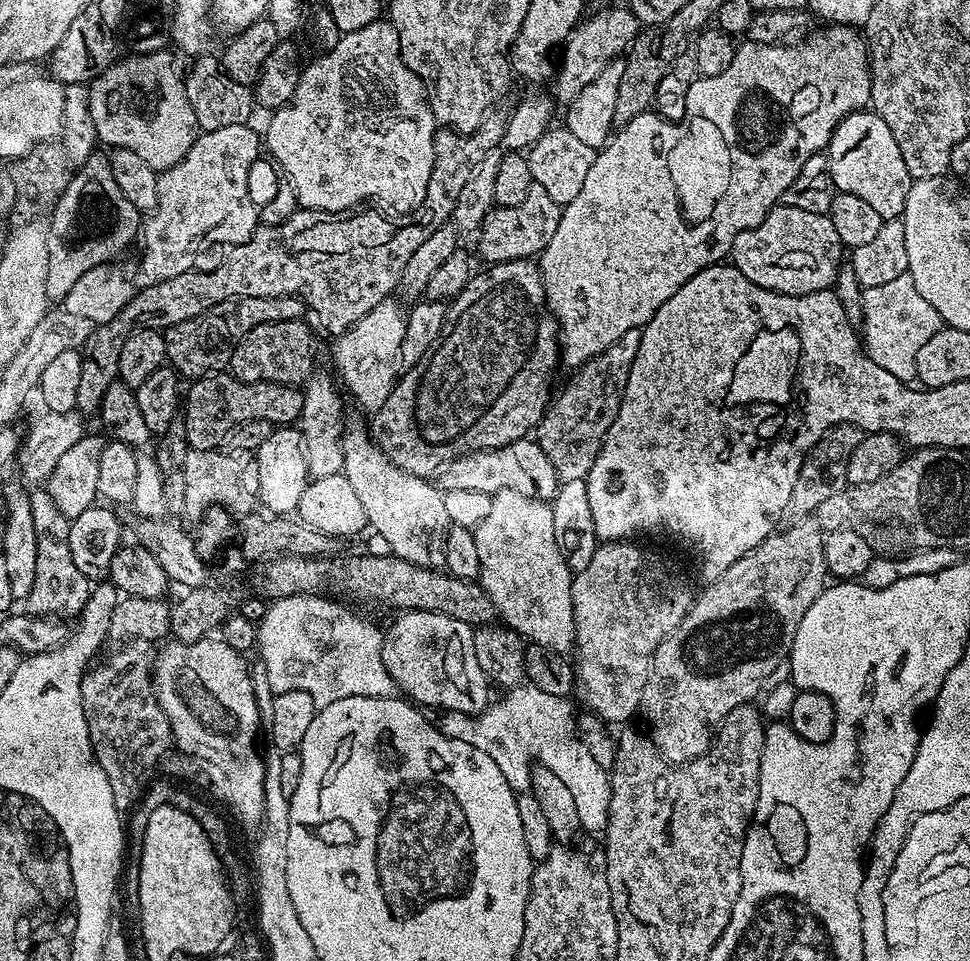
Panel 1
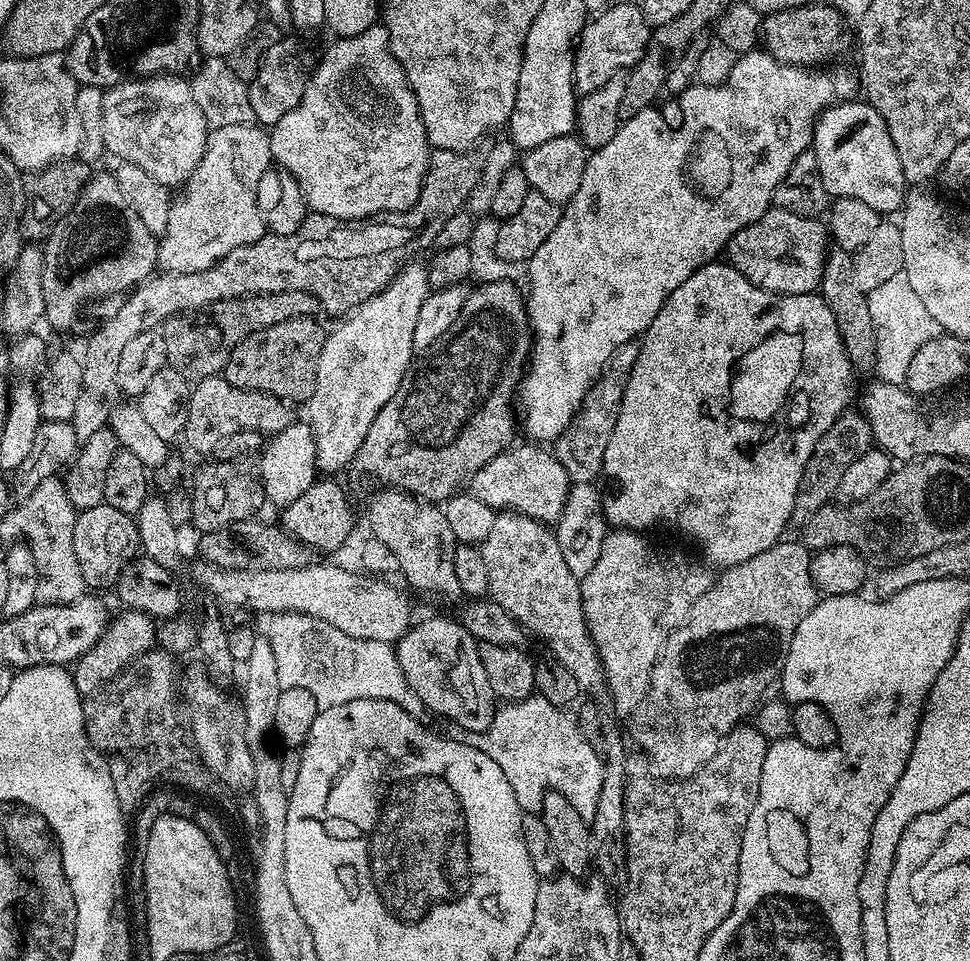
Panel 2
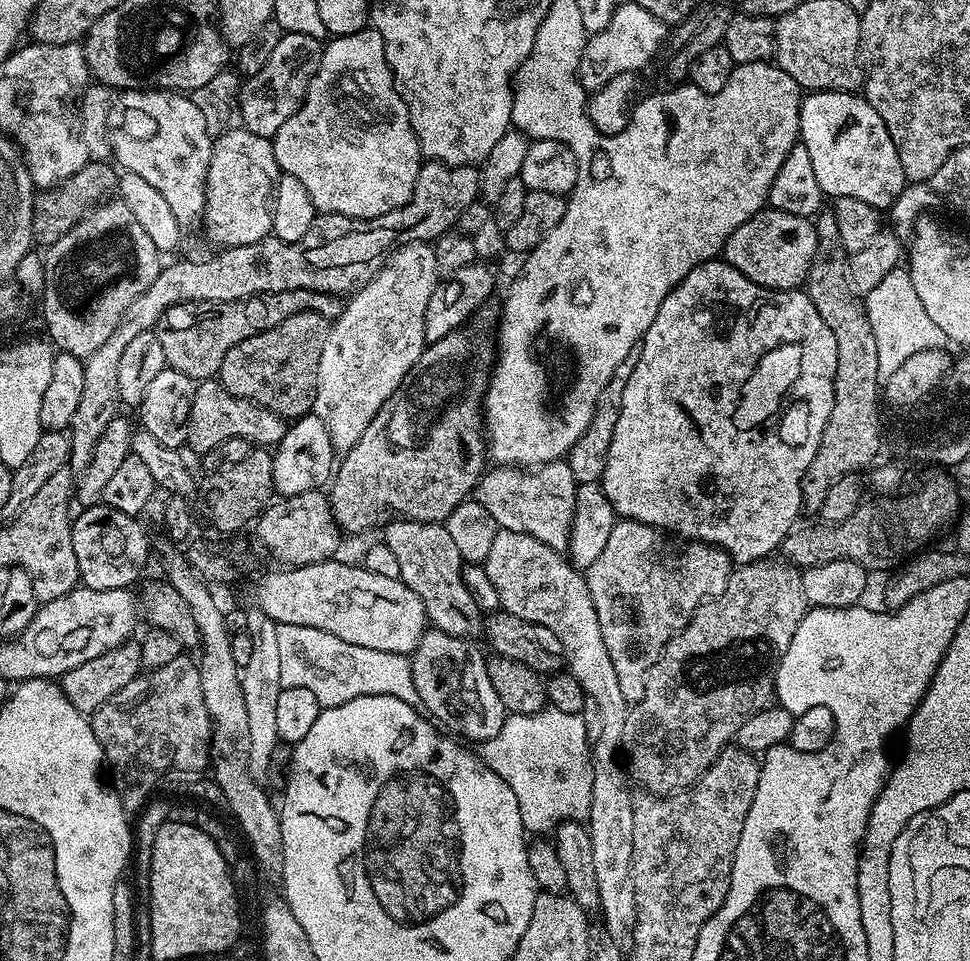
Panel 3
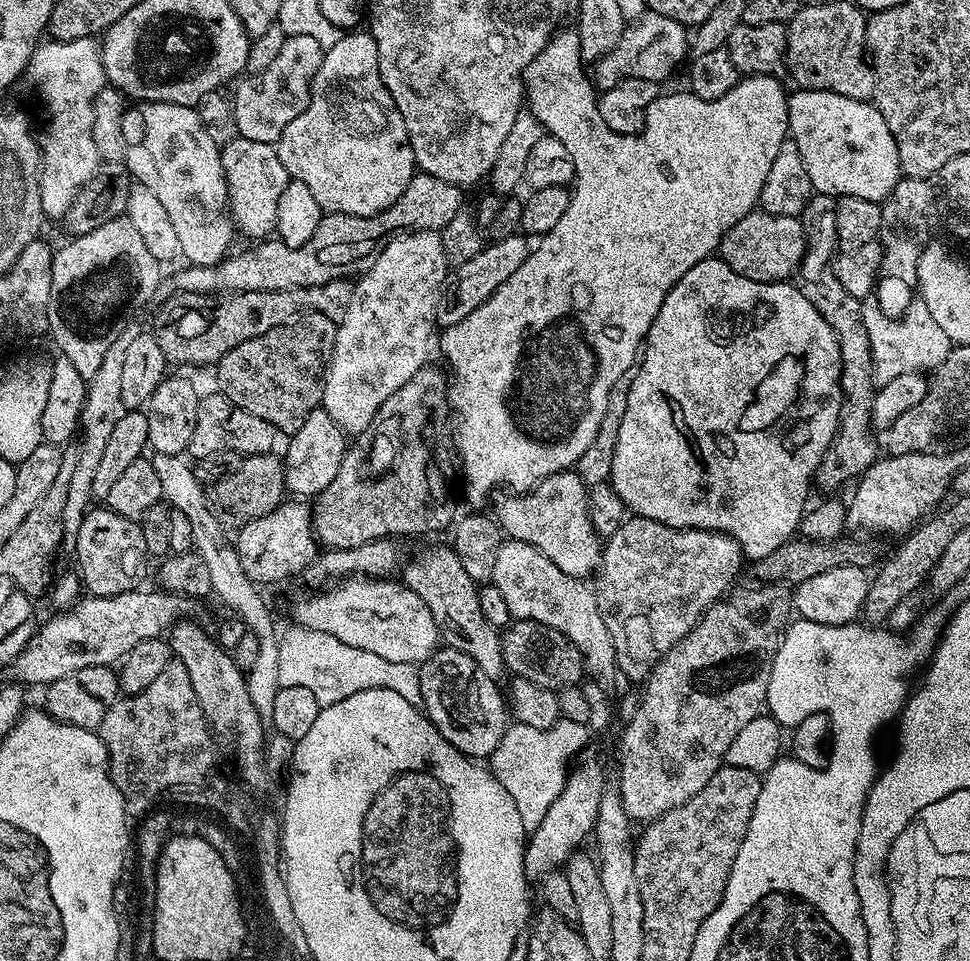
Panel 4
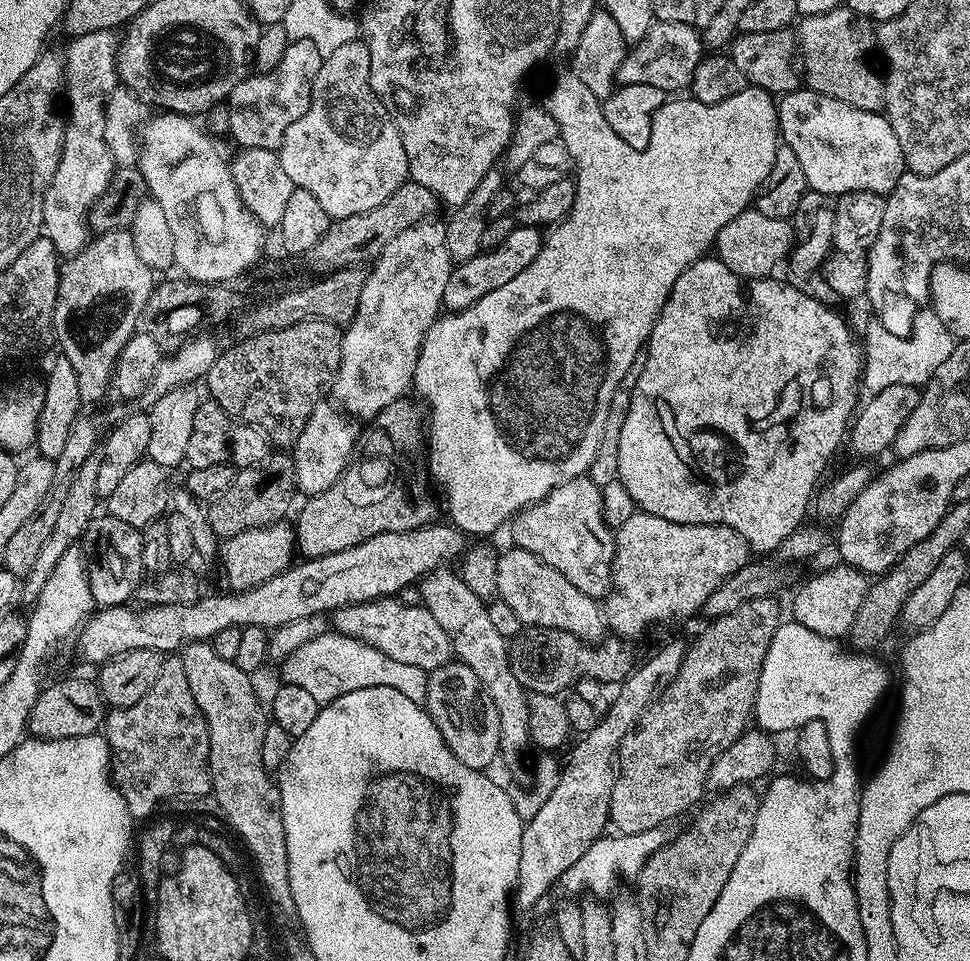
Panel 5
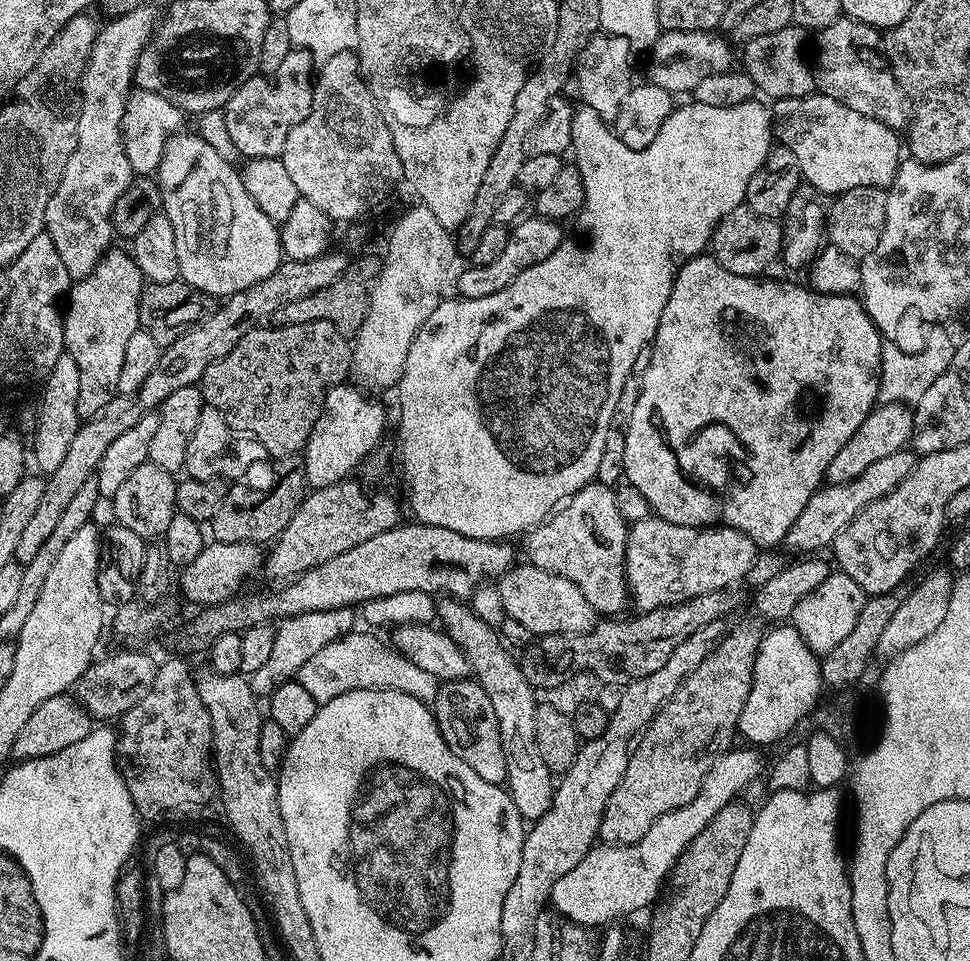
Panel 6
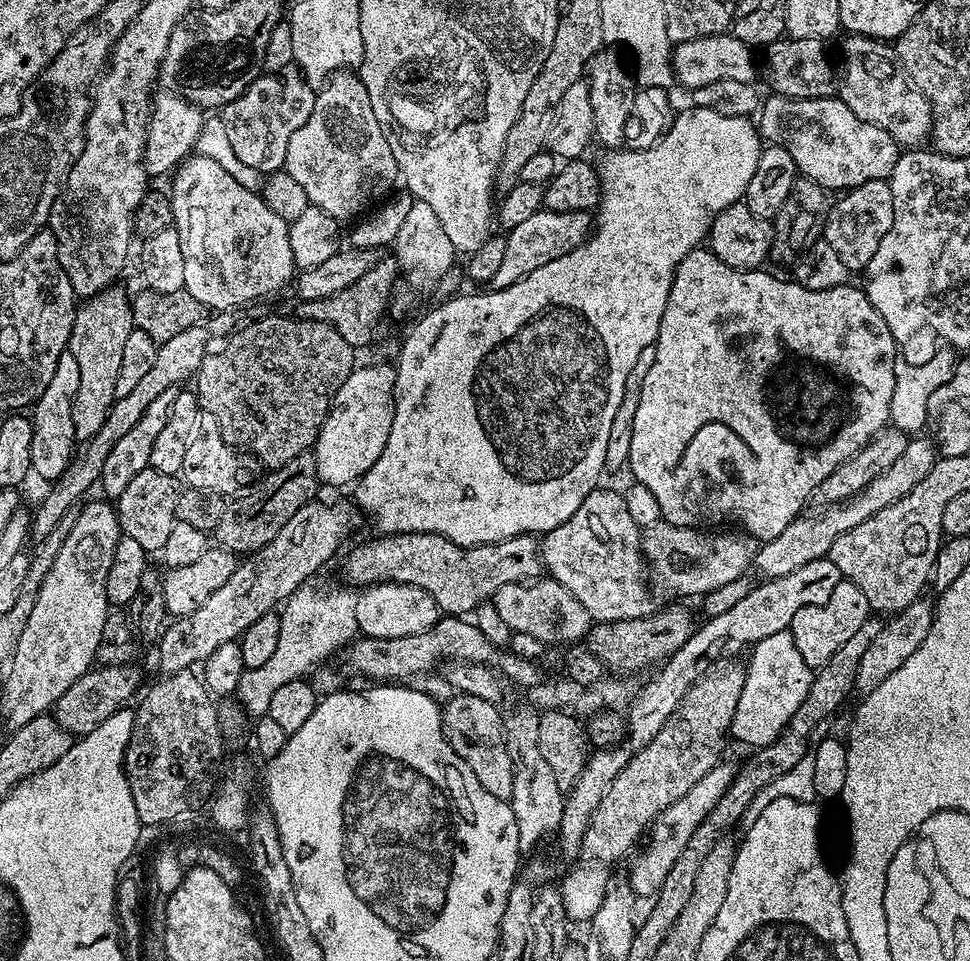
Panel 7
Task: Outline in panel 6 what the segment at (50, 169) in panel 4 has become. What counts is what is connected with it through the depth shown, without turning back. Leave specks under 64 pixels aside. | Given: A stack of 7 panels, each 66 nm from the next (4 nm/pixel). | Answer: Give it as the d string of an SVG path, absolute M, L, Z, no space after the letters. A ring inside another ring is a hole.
M149 3L138 10L130 10L126 14L109 19L107 21L109 24L105 28L103 25L103 28L96 33L96 41L88 55L88 65L84 67L84 77L80 79L80 117L76 149L74 154L70 154L70 162L66 162L66 170L62 170L60 184L46 206L44 219L44 231L50 234L50 238L54 238L58 258L62 258L62 266L66 266L73 281L90 275L105 252L113 247L112 211L118 198L122 198L122 194L132 185L134 179L130 158L126 158L124 135L120 127L128 94L134 84L136 63L156 31L158 12L156 16L154 8Z

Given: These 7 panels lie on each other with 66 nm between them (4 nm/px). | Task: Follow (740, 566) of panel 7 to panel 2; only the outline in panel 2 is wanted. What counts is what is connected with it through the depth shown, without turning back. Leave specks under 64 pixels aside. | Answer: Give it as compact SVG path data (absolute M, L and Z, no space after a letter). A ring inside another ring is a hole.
M640 530L609 531L598 562L580 580L588 634L600 655L610 701L621 714L632 712L646 698L652 668L669 634L714 583L713 569L707 563L691 560L686 553L655 544L644 536Z

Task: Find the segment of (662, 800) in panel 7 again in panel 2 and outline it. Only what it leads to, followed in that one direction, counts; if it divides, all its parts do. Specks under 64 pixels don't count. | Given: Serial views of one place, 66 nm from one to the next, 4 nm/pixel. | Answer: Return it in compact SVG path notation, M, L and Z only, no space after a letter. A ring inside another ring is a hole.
M781 539L774 546L770 546L770 550L762 550L762 554L754 554L754 558L750 558L738 566L723 569L712 588L706 590L706 594L702 594L702 598L698 598L698 602L694 602L694 606L690 606L690 614L686 614L683 622L669 634L668 640L664 643L664 648L660 651L660 656L652 668L646 698L642 698L642 702L638 702L638 706L634 706L634 710L627 713L626 716L629 732L627 735L630 740L630 735L632 735L633 742L648 755L649 762L657 768L655 771L661 777L687 780L702 766L706 766L706 762L710 762L710 758L714 758L714 754L718 754L718 746L735 730L737 724L753 715L754 709L765 699L764 691L771 684L773 687L774 681L779 677L780 670L784 667L784 655L788 652L790 642L794 638L794 630L798 630L798 622L802 622L802 618L806 618L806 614L810 614L810 610L818 599L818 589L812 580L813 553L808 545L799 539L796 539L797 541L788 539Z

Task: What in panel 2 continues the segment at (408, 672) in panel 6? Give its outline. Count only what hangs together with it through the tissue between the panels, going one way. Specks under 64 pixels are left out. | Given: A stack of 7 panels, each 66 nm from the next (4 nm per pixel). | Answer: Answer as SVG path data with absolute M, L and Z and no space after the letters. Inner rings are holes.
M278 612L266 629L270 650L274 650L274 663L278 666L281 688L301 688L314 694L314 702L321 708L342 706L342 702L355 700L385 700L394 702L418 722L431 725L434 713L414 694L402 666L398 666L396 649L392 644L377 640L354 638L342 634L338 626L322 622L313 616L297 612Z

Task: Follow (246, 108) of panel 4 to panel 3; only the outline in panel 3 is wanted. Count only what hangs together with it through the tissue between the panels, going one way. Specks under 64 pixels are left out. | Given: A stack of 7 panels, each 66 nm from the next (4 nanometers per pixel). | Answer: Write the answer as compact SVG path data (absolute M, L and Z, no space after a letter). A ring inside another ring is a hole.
M285 32L284 37L274 46L270 58L266 58L266 66L258 70L258 74L247 77L240 85L240 110L243 128L250 134L274 137L278 130L296 111L308 93L312 76L318 70L320 59L324 53L324 44L310 38L310 34L294 34Z

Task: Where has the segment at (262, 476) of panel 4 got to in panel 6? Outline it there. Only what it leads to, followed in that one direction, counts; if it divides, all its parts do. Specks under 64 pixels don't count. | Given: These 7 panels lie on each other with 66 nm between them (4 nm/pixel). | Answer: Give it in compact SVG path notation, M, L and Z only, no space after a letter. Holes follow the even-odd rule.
M284 458L279 461L280 477L273 482L272 488L259 492L256 488L247 488L244 482L229 487L218 514L210 522L210 536L213 541L246 542L247 544L267 545L275 541L280 531L294 518L294 510L304 501L308 479L304 473L304 462L300 458Z

